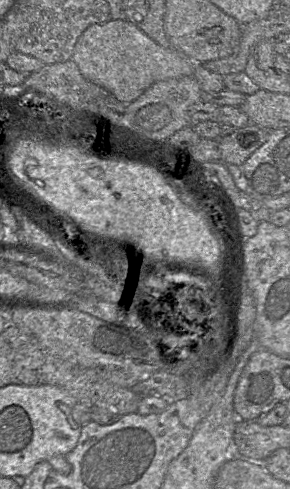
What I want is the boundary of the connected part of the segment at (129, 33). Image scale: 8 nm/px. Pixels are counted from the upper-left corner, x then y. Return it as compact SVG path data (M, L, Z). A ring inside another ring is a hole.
M127 19L90 25L77 39L71 59L88 81L107 89L121 102L135 100L157 81L192 76L197 64L177 49L162 47Z

